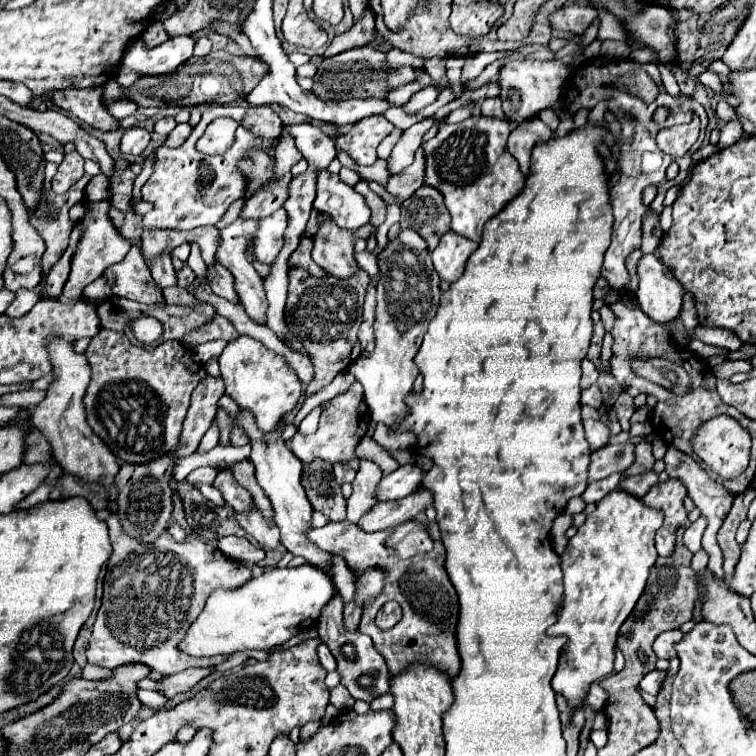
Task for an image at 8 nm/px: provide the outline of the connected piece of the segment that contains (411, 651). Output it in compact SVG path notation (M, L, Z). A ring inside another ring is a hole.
M343 520L343 522L331 522L323 528L309 530L309 540L313 540L325 552L339 554L347 562L347 566L357 574L363 574L369 568L379 568L385 572L381 594L363 606L359 630L373 638L373 644L385 658L391 674L399 674L409 662L421 662L439 666L453 680L461 666L455 640L457 612L459 612L457 594L445 576L429 578L425 572L417 572L415 556L409 556L409 552L401 552L401 542L411 534L413 526L415 526L413 522L407 522L397 528L381 530L377 534L363 534L361 530L357 530L355 524ZM387 600L395 600L401 604L403 618L399 626L381 630L375 624L375 614Z

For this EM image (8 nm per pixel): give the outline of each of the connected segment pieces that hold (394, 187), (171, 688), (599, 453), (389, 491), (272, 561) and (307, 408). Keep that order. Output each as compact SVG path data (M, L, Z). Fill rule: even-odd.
M419 150L417 158L409 170L403 170L401 174L389 178L387 192L397 196L399 200L407 200L423 184L423 176L425 176L425 158Z
M189 668L189 670L177 672L177 674L163 676L157 682L157 692L163 694L165 698L173 698L175 694L189 692L197 682L201 682L209 674L211 674L211 668Z
M609 444L591 454L589 482L603 480L613 472L625 472L635 462L633 444Z
M405 464L399 466L395 472L383 476L377 484L375 490L375 500L377 502L387 502L387 500L399 500L409 496L415 488L421 486L423 480L423 472L419 466L415 464Z
M279 545L277 550L266 551L265 558L257 564L263 568L276 567L277 563L283 558L286 552L286 548L283 545Z
M340 372L329 385L304 401L302 408L294 419L294 423L299 423L311 410L321 405L322 402L329 401L337 394L347 391L355 381L356 378L352 373Z

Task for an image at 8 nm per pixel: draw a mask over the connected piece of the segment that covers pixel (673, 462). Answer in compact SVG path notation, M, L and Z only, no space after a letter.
M673 446L667 448L667 454L665 454L663 460L665 460L665 470L667 470L667 474L669 474L671 478L677 478L677 480L683 482L683 486L687 488L687 492L689 492L691 500L695 502L695 506L701 510L701 514L707 516L707 530L705 530L705 534L703 534L703 550L709 554L709 566L707 566L707 568L709 568L709 572L711 572L717 580L723 580L723 554L721 554L721 548L719 548L719 544L717 544L717 530L721 528L725 516L729 514L729 510L731 510L731 506L733 506L735 494L729 492L725 486L717 484L715 480L711 480L711 478L707 476L707 472L701 470L701 466L699 466L691 456L679 452L679 450L673 448Z

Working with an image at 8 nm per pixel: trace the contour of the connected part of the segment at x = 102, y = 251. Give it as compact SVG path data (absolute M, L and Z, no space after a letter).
M109 200L89 204L89 212L83 218L85 234L83 234L83 238L81 238L81 242L77 246L77 252L75 252L75 256L71 260L71 274L69 274L69 280L67 280L65 288L63 288L63 294L61 294L59 302L65 302L65 304L79 302L81 300L81 294L83 294L83 288L87 284L91 284L93 280L97 280L109 266L121 262L125 258L125 254L129 252L129 248L131 248L129 240L125 240L115 230L115 226L109 222L109 216L107 216L109 206L111 206Z

